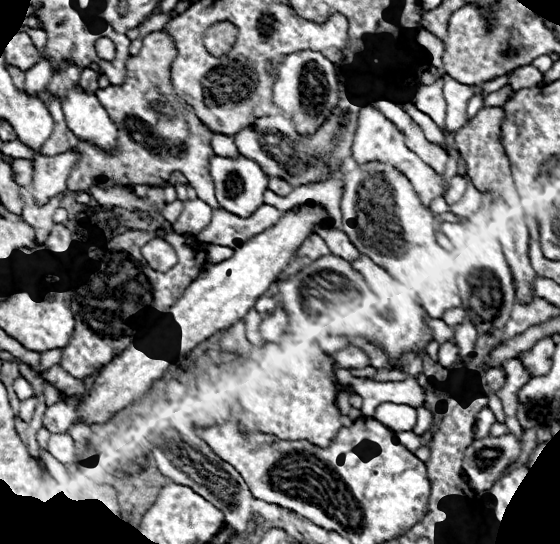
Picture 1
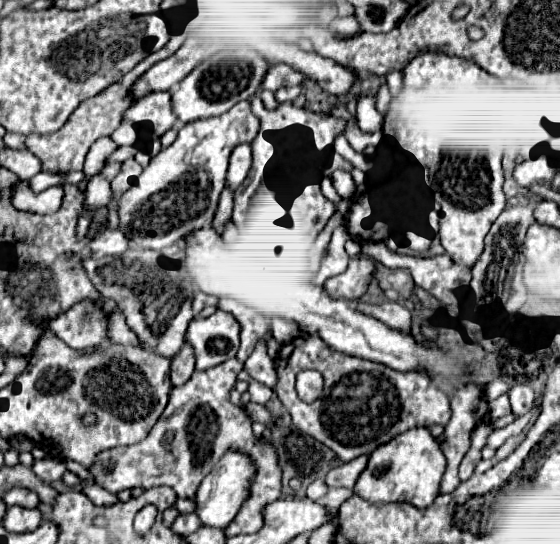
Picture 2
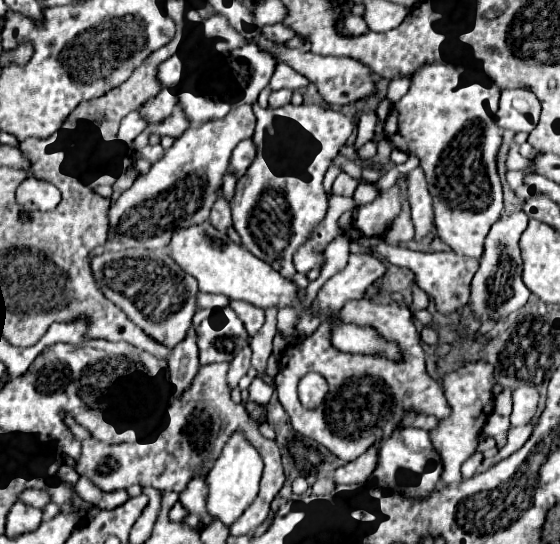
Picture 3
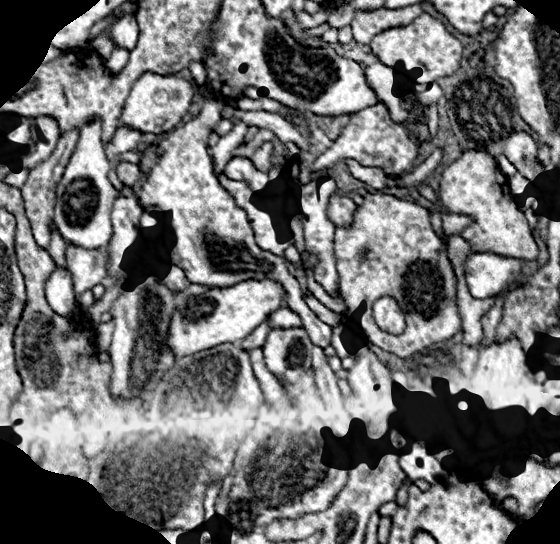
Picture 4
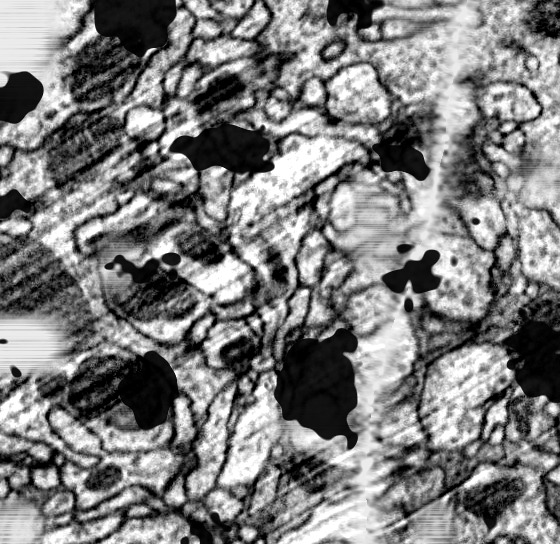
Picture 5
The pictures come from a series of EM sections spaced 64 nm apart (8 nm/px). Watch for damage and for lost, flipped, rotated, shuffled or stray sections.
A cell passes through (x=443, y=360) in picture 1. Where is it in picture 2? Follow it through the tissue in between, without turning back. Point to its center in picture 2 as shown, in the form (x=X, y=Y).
(x=287, y=95)

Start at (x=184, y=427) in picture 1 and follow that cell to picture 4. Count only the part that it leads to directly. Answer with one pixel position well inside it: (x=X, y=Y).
(x=409, y=101)

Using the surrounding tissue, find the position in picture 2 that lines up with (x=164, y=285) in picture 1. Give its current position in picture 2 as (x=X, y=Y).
(x=332, y=367)

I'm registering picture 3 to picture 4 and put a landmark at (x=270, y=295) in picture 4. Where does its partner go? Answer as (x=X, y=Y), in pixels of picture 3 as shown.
(x=263, y=287)

